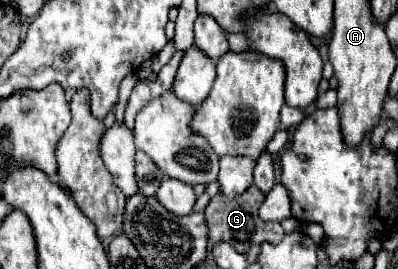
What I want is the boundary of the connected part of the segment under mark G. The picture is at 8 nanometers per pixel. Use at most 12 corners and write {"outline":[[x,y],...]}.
{"outline":[[217,193],[205,209],[209,251],[227,241],[239,253],[279,243],[283,227],[259,217],[265,193]]}

